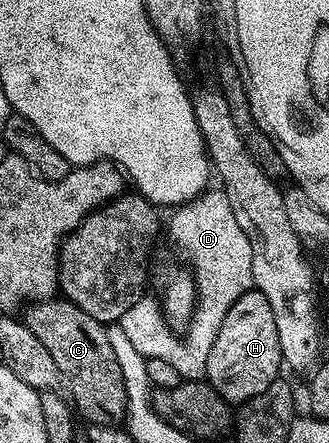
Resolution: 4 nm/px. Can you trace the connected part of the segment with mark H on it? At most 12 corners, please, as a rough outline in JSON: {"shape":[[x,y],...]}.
{"shape":[[255,287],[227,311],[205,376],[250,401],[283,369],[271,303]]}

